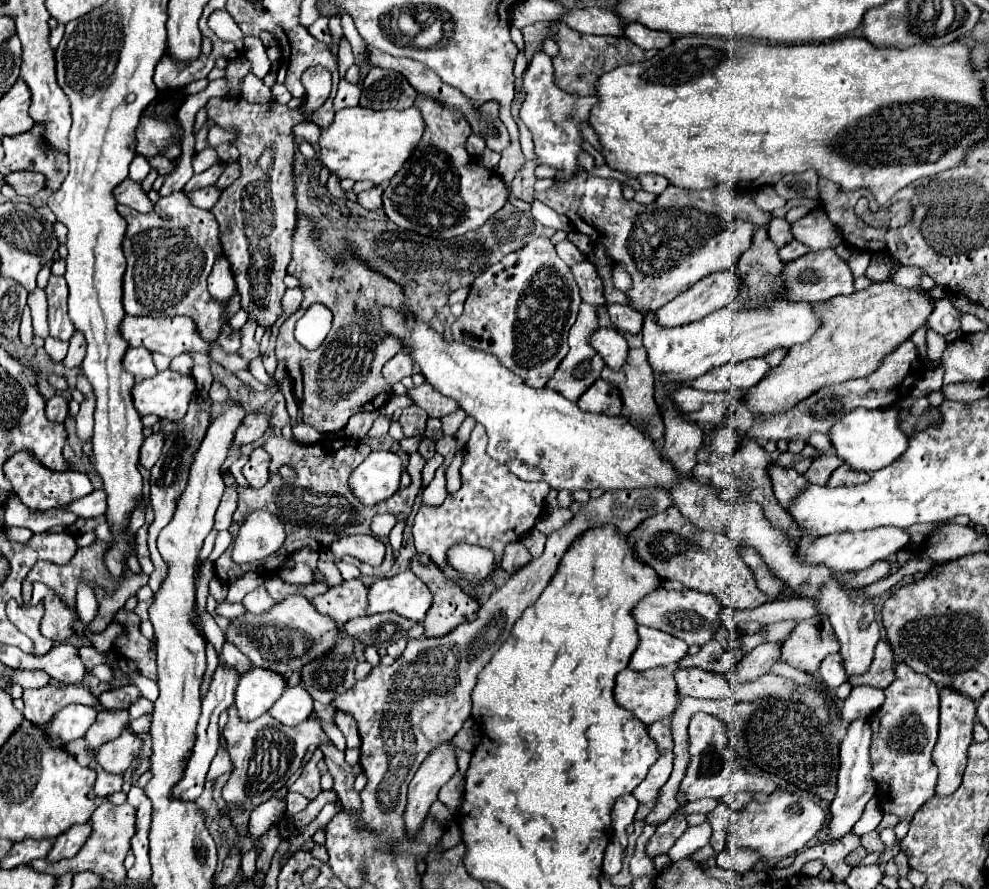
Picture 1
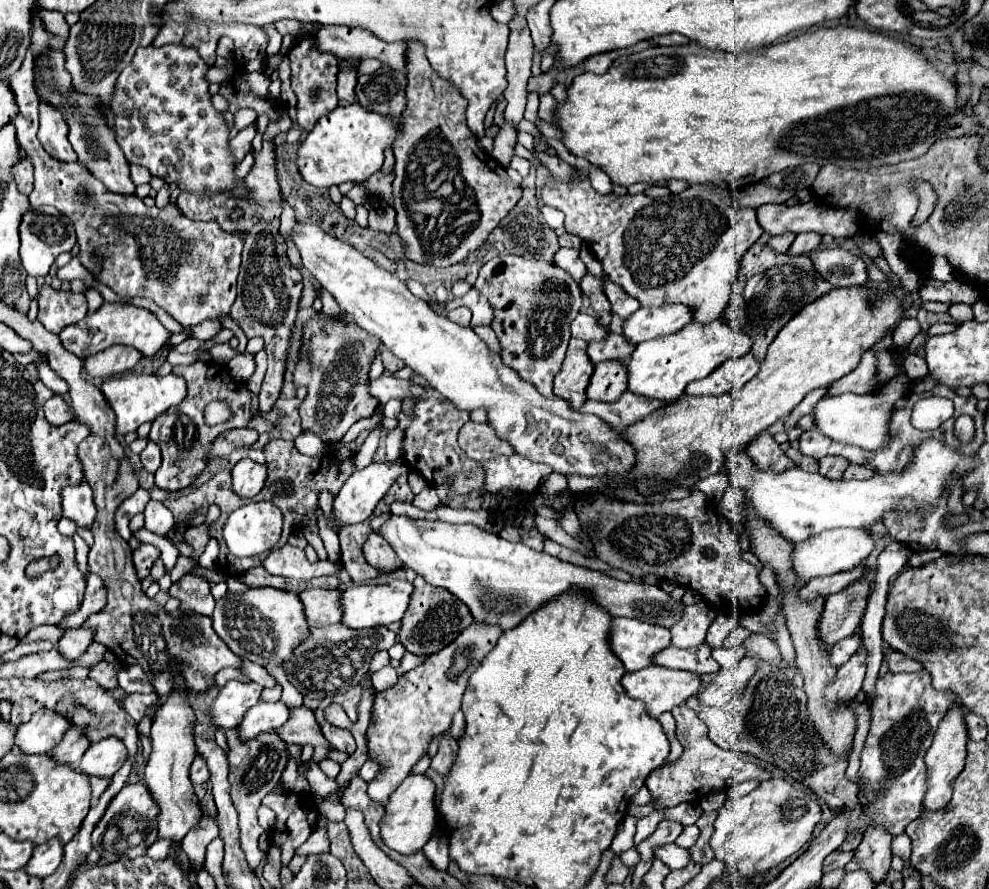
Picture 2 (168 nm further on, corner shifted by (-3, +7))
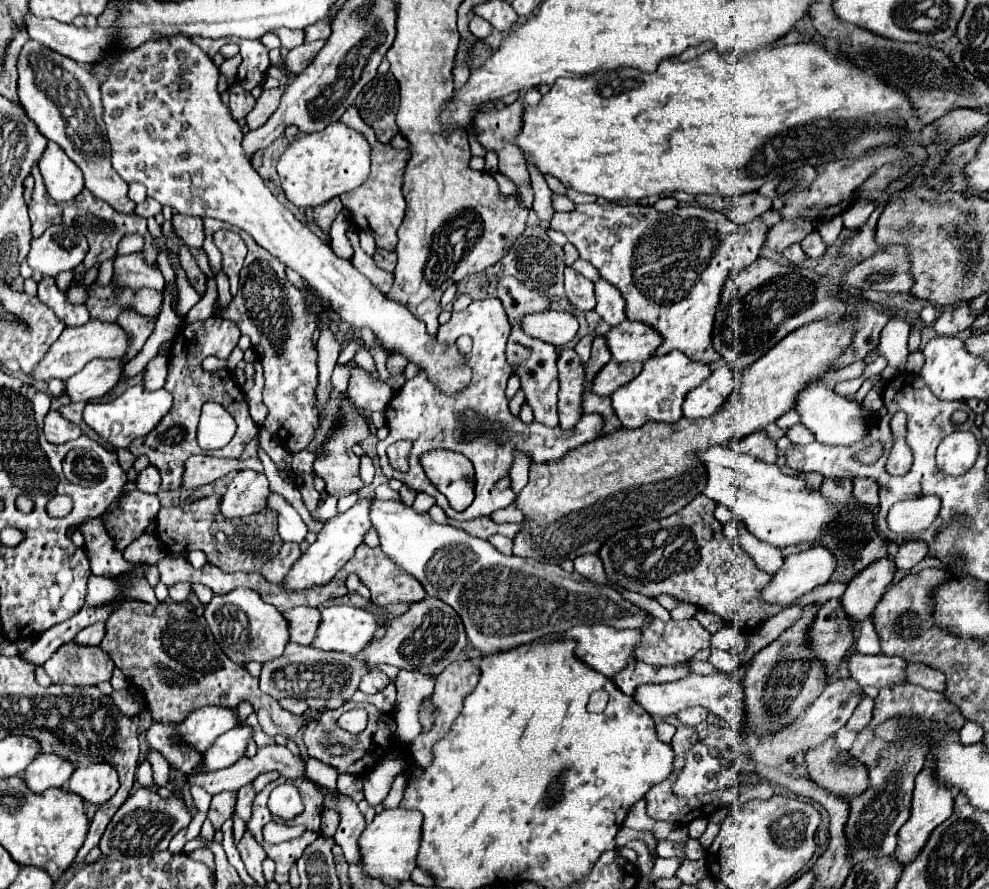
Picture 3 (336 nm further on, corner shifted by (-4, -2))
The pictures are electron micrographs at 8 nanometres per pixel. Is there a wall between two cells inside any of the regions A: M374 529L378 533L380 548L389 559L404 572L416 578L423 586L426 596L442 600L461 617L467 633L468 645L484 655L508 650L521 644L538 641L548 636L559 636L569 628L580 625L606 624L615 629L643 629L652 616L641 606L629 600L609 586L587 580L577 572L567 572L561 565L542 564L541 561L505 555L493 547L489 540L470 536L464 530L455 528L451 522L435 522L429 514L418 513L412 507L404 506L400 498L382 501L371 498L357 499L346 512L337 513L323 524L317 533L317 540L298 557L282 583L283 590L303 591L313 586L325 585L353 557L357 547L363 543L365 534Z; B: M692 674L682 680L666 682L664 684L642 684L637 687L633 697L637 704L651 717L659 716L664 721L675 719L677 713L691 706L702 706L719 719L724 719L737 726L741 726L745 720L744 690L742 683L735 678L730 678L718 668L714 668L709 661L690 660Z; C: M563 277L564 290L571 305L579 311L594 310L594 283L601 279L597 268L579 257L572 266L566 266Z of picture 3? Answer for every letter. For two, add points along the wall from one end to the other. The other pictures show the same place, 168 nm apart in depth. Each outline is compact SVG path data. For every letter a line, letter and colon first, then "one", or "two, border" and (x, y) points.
A: two, border (373, 499), (369, 506), (369, 519), (372, 528)
B: two, border (720, 671), (707, 674), (692, 673)
C: two, border (571, 266), (582, 274), (593, 283)

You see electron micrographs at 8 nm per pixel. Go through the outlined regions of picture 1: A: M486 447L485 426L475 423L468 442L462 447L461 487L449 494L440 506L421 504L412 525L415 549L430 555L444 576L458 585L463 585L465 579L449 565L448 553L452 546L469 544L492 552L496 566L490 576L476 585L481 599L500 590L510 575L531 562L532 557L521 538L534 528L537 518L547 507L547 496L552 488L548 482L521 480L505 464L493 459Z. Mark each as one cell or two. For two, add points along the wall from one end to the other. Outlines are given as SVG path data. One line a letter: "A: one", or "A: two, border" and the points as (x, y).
A: two, border (520, 541), (509, 543), (503, 551), (501, 564), (509, 575)

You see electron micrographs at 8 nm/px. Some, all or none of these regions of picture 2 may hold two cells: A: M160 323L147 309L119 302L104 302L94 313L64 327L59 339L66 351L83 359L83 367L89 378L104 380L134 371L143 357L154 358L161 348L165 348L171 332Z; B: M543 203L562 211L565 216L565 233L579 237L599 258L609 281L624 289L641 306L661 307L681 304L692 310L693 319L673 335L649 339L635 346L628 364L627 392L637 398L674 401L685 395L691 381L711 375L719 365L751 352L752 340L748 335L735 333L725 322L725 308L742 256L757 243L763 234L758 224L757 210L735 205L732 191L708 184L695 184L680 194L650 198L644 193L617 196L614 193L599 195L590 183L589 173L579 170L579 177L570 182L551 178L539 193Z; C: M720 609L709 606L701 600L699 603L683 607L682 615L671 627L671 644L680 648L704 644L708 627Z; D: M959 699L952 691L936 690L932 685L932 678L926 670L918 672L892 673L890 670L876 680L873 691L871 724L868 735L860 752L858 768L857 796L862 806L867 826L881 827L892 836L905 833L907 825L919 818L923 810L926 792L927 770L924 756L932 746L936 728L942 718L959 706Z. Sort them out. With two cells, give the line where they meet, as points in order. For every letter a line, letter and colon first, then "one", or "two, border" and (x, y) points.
A: two, border (143, 356), (133, 346), (115, 344), (95, 352), (83, 360)
B: two, border (723, 315), (705, 325), (691, 322)
C: one
D: one

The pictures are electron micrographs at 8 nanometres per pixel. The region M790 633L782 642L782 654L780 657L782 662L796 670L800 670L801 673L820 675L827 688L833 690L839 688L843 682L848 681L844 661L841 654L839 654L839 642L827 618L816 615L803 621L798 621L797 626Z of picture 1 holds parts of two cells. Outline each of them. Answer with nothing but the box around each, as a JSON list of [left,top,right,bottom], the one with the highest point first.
[[780,617,839,674],[817,653,848,690]]

